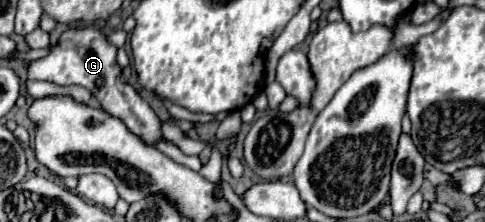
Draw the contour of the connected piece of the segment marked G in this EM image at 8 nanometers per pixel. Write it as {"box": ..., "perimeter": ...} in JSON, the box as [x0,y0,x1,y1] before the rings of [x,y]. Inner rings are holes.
{"box":[28,23,160,143],"perimeter":[[[80,23],[76,27],[66,29],[60,35],[58,43],[50,47],[50,53],[46,57],[28,61],[28,79],[50,81],[56,85],[82,85],[90,89],[94,97],[102,103],[104,111],[120,117],[126,123],[126,127],[132,133],[140,135],[146,143],[154,143],[154,139],[160,137],[160,119],[130,85],[122,83],[122,69],[116,63],[116,53],[118,47],[108,43],[106,33],[100,27]]]}

